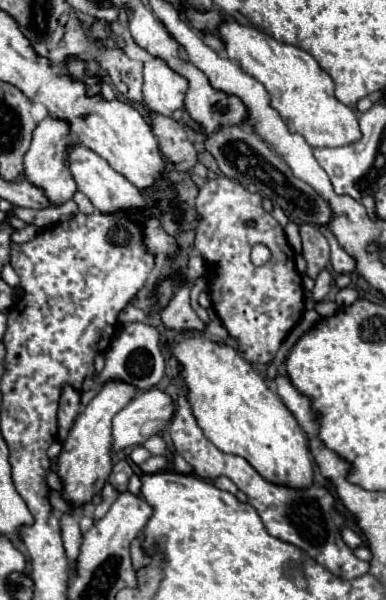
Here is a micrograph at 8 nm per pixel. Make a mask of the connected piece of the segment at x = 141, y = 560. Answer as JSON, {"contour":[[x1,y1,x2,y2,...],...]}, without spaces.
{"contour":[[138,535,138,539,132,543,132,551,130,551,130,553,132,553,132,563,134,563,136,569,148,565,148,561,150,561,150,559,144,555,144,551,140,549,140,537,142,537,142,535]]}

